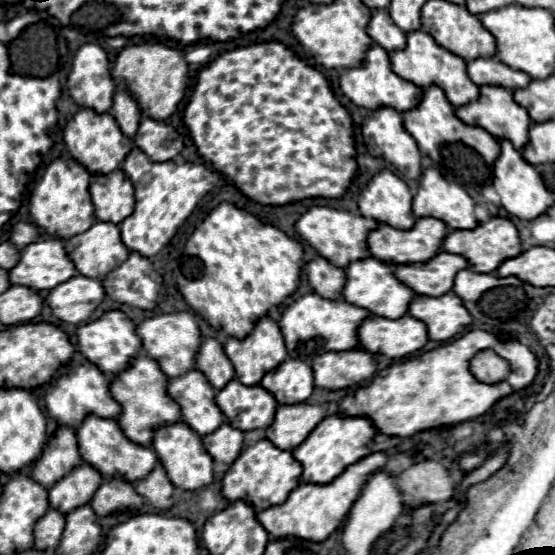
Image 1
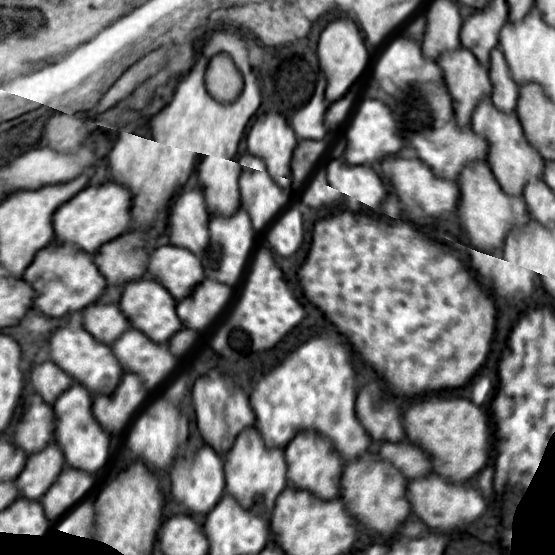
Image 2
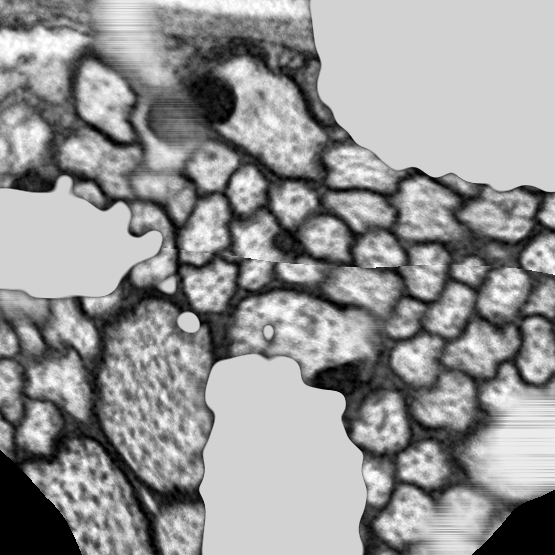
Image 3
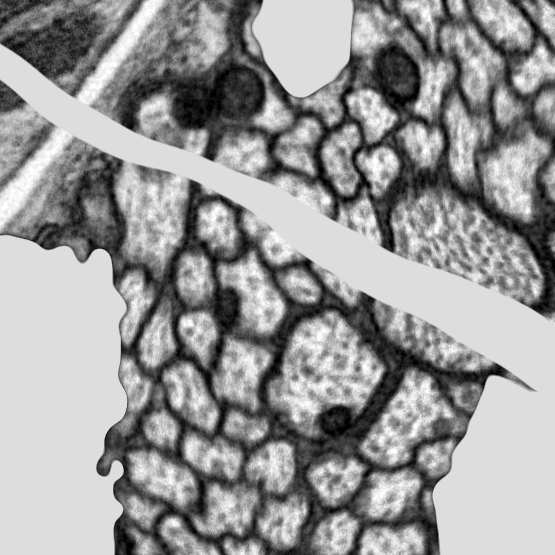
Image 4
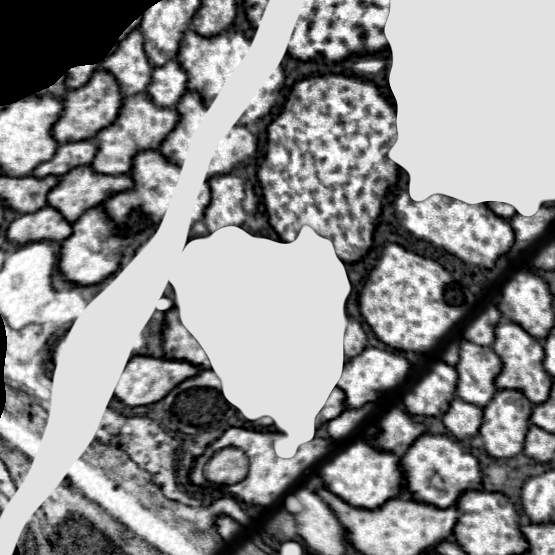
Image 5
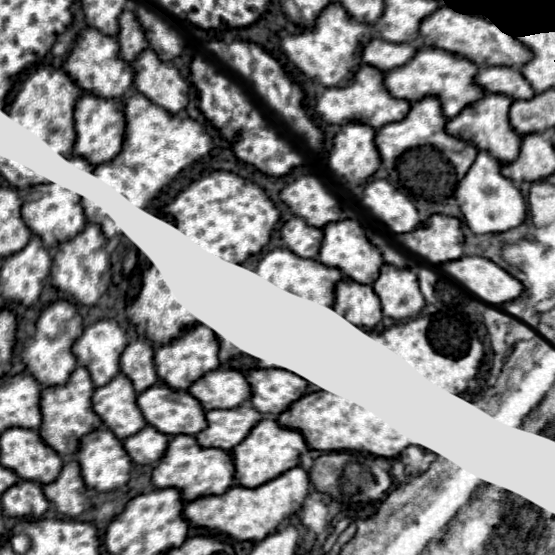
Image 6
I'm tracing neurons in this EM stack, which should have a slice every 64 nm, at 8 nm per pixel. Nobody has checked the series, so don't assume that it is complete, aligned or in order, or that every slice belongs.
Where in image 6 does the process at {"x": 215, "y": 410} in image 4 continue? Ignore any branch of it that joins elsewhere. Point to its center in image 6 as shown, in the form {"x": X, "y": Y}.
{"x": 174, "y": 411}

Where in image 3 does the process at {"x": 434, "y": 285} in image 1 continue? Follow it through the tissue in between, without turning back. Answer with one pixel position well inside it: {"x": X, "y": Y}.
{"x": 174, "y": 191}

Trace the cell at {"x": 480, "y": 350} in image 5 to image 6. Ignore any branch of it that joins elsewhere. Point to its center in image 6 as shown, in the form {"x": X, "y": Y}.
{"x": 116, "y": 403}

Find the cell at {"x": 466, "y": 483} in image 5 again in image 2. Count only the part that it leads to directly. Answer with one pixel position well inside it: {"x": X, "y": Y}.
{"x": 62, "y": 274}

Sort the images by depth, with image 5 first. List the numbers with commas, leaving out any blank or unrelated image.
5, 2, 1, 4, 3, 6

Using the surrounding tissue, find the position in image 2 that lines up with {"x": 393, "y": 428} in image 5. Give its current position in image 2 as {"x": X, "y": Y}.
{"x": 120, "y": 265}

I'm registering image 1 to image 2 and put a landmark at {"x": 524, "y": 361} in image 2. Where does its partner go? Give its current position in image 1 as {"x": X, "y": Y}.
{"x": 228, "y": 16}

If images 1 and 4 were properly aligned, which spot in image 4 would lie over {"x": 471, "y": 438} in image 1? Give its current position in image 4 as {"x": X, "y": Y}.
{"x": 97, "y": 205}

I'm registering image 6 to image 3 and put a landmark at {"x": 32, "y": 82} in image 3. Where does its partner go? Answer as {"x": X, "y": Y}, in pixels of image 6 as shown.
{"x": 521, "y": 242}

